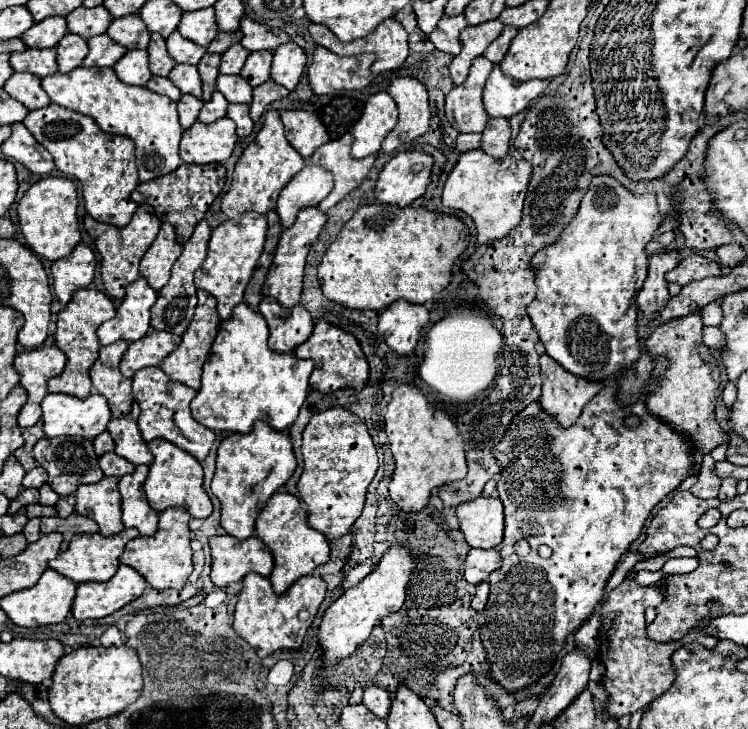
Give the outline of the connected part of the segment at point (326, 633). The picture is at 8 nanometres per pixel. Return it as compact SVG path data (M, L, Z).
M394 544L384 552L382 562L374 566L374 570L358 586L346 590L336 602L330 604L318 632L318 640L324 650L324 664L332 664L336 660L342 660L344 656L350 656L370 636L372 628L382 618L402 608L406 600L406 586L410 582L412 572L414 572L412 552L400 544Z

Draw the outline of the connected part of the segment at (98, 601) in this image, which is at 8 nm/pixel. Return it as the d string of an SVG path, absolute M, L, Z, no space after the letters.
M120 564L118 572L108 582L78 584L72 614L76 620L104 618L128 602L140 598L146 590L146 580L130 566Z

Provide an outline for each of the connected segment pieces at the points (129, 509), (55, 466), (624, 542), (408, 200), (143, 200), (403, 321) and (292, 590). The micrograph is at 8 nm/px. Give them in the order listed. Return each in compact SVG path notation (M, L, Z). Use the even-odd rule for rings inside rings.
M136 466L128 476L120 478L118 490L122 494L122 522L126 528L136 528L144 536L152 536L158 530L158 514L150 508L144 496L144 480L148 476L148 466Z
M80 436L42 438L34 446L34 458L48 472L48 484L60 496L74 494L80 484L96 484L104 476L100 466L98 466L98 456L94 454L92 442L84 440Z
M604 386L584 406L578 422L570 428L560 428L540 404L528 404L528 408L514 416L504 440L494 448L494 456L502 466L498 494L504 504L506 530L500 544L502 568L488 576L490 596L484 608L486 622L480 628L480 638L486 648L490 678L514 694L548 674L566 638L576 632L604 600L608 578L622 554L626 554L630 544L640 536L652 508L688 478L692 468L688 468L688 440L684 440L684 434L674 432L668 424L664 426L660 418L646 412L644 402L626 408L618 406L612 386ZM630 414L640 418L638 428L626 426L624 420ZM518 540L530 544L530 554L524 558L518 558L514 552ZM540 544L552 548L550 558L540 558Z
M408 150L396 154L380 172L376 184L376 200L384 204L410 206L416 198L422 198L434 168L434 158L420 150Z
M180 164L168 176L138 184L130 198L136 204L150 204L162 222L170 222L174 226L180 244L184 244L192 236L196 224L204 218L214 198L222 192L224 182L226 170L220 164Z
M396 300L386 310L380 312L378 328L386 344L406 356L414 350L422 328L428 324L430 314L422 304L412 304L408 300Z
M250 572L244 576L242 592L238 594L238 604L234 612L234 630L256 650L260 658L266 658L268 654L284 648L298 650L324 596L326 596L326 582L316 576L304 576L298 578L282 596L274 598L270 580L256 572Z

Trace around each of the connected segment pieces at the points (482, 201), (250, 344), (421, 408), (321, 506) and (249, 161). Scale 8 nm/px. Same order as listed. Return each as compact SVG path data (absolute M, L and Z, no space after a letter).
M484 150L460 154L458 164L448 176L442 192L442 204L454 210L462 210L474 220L478 232L478 244L488 244L506 238L512 228L522 220L522 206L532 176L532 164L514 156L492 158Z
M240 302L232 316L220 324L218 336L212 344L210 356L204 364L202 372L202 388L198 390L196 398L192 400L192 416L208 426L210 430L222 432L238 432L248 434L256 420L268 422L276 430L286 430L296 420L300 406L308 396L308 378L314 370L312 360L302 360L296 354L278 354L268 348L268 326L260 312L252 310L248 304Z
M402 384L394 390L384 418L384 430L396 466L388 488L390 498L402 512L420 512L428 504L434 488L452 484L466 476L464 440L450 416L438 404L430 404L412 384Z
M340 406L312 414L304 428L302 456L304 472L298 480L298 492L308 506L308 522L328 540L340 538L360 516L366 488L378 470L378 454L368 428L356 414Z
M268 110L264 116L264 126L258 132L256 140L244 148L240 160L236 162L230 188L222 198L222 212L228 218L236 218L248 210L254 210L258 214L266 214L268 210L274 210L280 190L302 168L304 168L304 158L288 144L280 114L276 110Z

